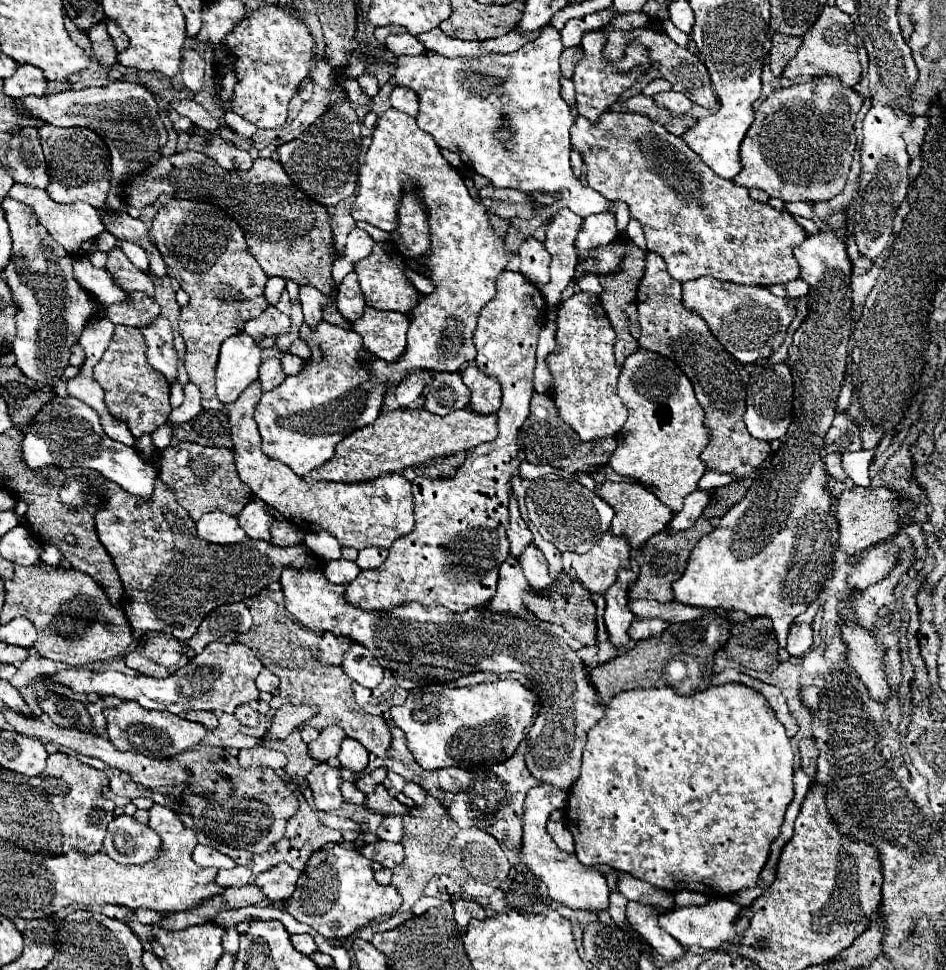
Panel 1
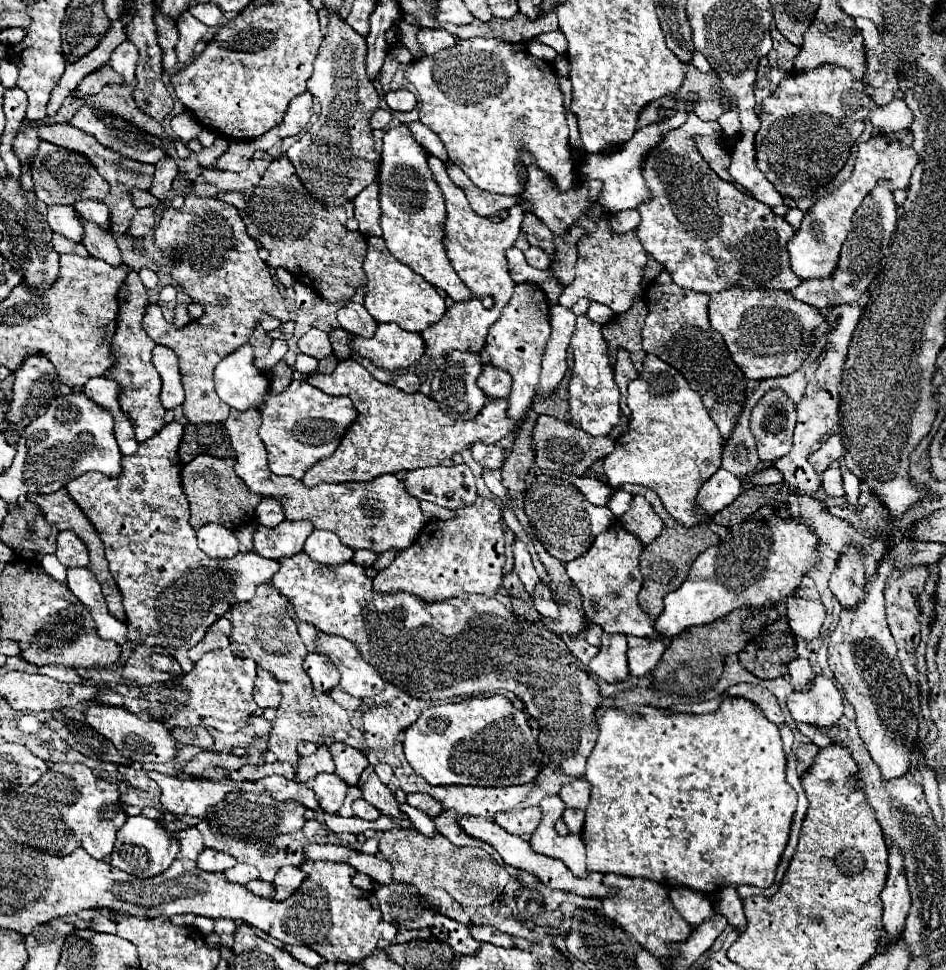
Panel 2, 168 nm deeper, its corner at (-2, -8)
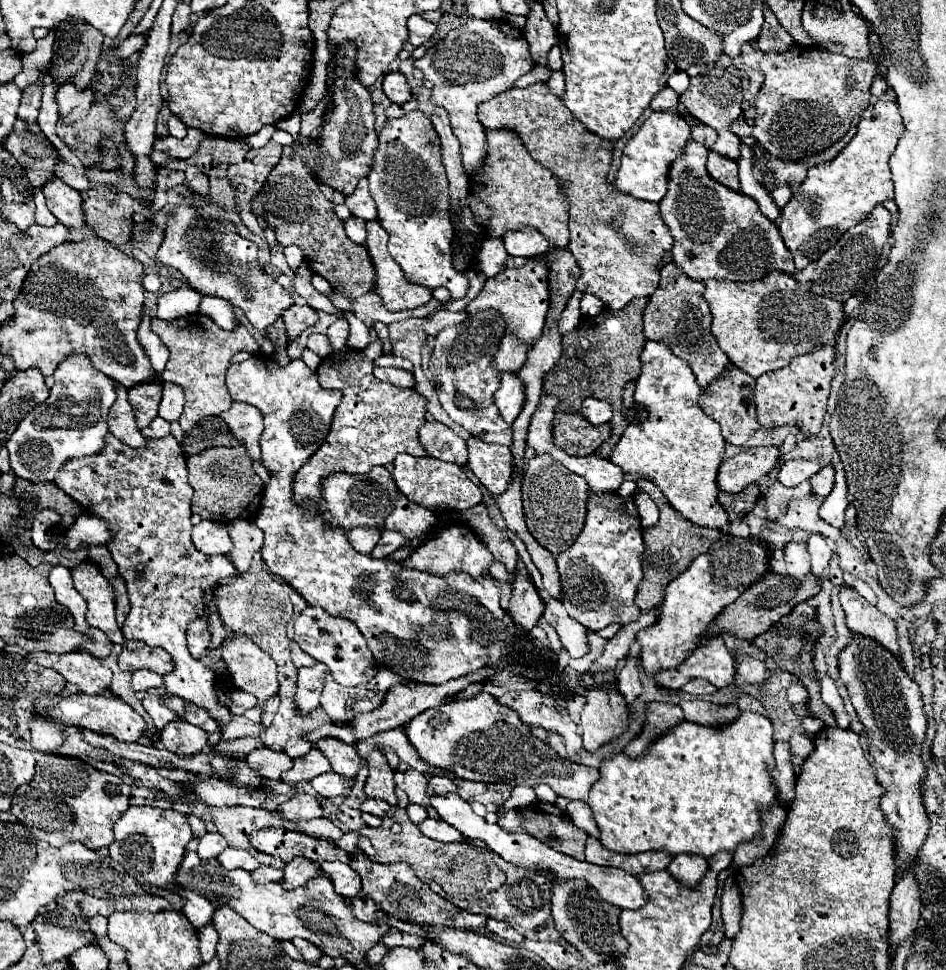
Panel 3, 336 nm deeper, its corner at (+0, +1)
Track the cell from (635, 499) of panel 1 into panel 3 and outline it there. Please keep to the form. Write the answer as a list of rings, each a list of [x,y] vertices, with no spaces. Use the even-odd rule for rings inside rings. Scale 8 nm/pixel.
[[[637,488],[635,494],[633,494],[633,500],[635,500],[637,510],[639,510],[641,526],[643,526],[643,528],[651,528],[651,526],[655,526],[657,520],[659,520],[659,510],[657,510],[655,502],[649,498],[649,494],[643,492],[641,488]]]

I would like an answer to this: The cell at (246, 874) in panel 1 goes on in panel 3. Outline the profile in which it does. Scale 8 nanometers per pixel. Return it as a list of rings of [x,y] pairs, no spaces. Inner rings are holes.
[[[227,848],[223,850],[223,854],[219,854],[219,864],[225,870],[235,870],[235,868],[243,868],[243,870],[255,870],[259,866],[259,862],[247,852],[247,850],[235,850],[235,848]]]

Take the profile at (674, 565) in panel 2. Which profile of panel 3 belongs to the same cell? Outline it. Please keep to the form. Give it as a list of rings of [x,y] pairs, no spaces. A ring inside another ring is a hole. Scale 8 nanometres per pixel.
[[[661,498],[657,502],[661,518],[653,528],[643,530],[643,542],[645,542],[645,552],[643,552],[643,572],[645,578],[639,584],[637,590],[637,606],[641,610],[653,610],[661,604],[663,600],[663,586],[667,586],[667,582],[671,582],[673,578],[677,578],[677,574],[681,574],[695,556],[705,554],[709,550],[709,546],[721,536],[721,532],[717,528],[699,528],[695,524],[691,524],[689,520],[685,520],[677,510],[673,510],[669,506],[669,502],[665,498]]]

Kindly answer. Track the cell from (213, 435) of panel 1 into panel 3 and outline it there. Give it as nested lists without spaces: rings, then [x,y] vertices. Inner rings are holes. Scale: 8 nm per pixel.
[[[213,416],[213,418],[205,418],[205,420],[197,422],[197,426],[191,432],[183,434],[181,446],[183,446],[183,452],[187,456],[191,456],[191,454],[199,454],[201,450],[207,450],[207,448],[235,446],[235,444],[237,444],[237,440],[229,432],[223,418]]]

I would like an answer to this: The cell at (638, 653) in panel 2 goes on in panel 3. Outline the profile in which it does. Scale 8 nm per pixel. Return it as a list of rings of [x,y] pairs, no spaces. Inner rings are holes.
[[[627,656],[623,668],[617,672],[619,690],[621,690],[621,694],[625,696],[625,702],[627,702],[627,704],[631,704],[631,702],[641,694],[639,666],[641,666],[641,658],[639,658],[639,656]]]

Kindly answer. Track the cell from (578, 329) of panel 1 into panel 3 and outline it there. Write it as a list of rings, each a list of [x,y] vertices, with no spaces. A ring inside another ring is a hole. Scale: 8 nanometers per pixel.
[[[593,396],[585,398],[583,400],[583,408],[581,408],[581,414],[585,416],[587,422],[591,422],[593,426],[597,424],[605,424],[611,420],[611,406],[603,400],[597,400]]]

